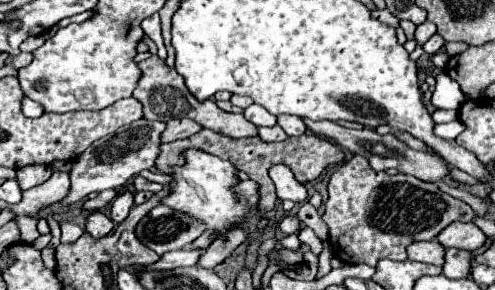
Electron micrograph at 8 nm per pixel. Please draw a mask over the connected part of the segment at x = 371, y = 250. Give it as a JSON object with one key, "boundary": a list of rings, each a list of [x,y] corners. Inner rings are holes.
{"boundary":[[[354,156],[346,164],[342,164],[328,182],[328,202],[322,220],[328,224],[330,230],[330,246],[332,254],[342,260],[344,264],[368,264],[376,266],[378,260],[390,258],[390,260],[406,260],[406,246],[416,240],[434,240],[448,224],[460,220],[470,222],[474,218],[474,210],[450,194],[442,192],[432,182],[422,182],[408,174],[386,174],[376,172],[370,168],[368,160],[362,156]]]}

